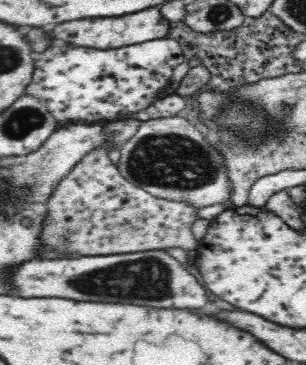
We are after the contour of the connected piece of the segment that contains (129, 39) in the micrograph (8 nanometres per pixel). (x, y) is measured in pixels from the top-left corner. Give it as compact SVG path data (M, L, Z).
M150 8L146 12L138 12L134 16L122 16L122 18L114 18L114 20L76 20L76 22L66 22L66 24L58 24L52 32L48 32L48 36L52 40L62 40L74 46L84 46L84 48L98 48L98 50L106 50L106 48L122 48L122 46L130 46L130 44L146 44L150 40L166 40L168 36L168 22L164 18L160 18L160 10L158 8Z

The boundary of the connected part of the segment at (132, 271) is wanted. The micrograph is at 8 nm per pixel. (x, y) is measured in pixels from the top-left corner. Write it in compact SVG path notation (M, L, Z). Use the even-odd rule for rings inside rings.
M140 252L140 254L112 254L112 256L72 256L72 260L36 260L34 264L22 264L22 272L18 272L18 284L22 284L22 292L18 296L24 298L72 298L78 302L122 302L122 304L142 304L142 306L158 306L158 308L210 308L206 290L200 282L182 268L178 260L170 254L156 252Z

